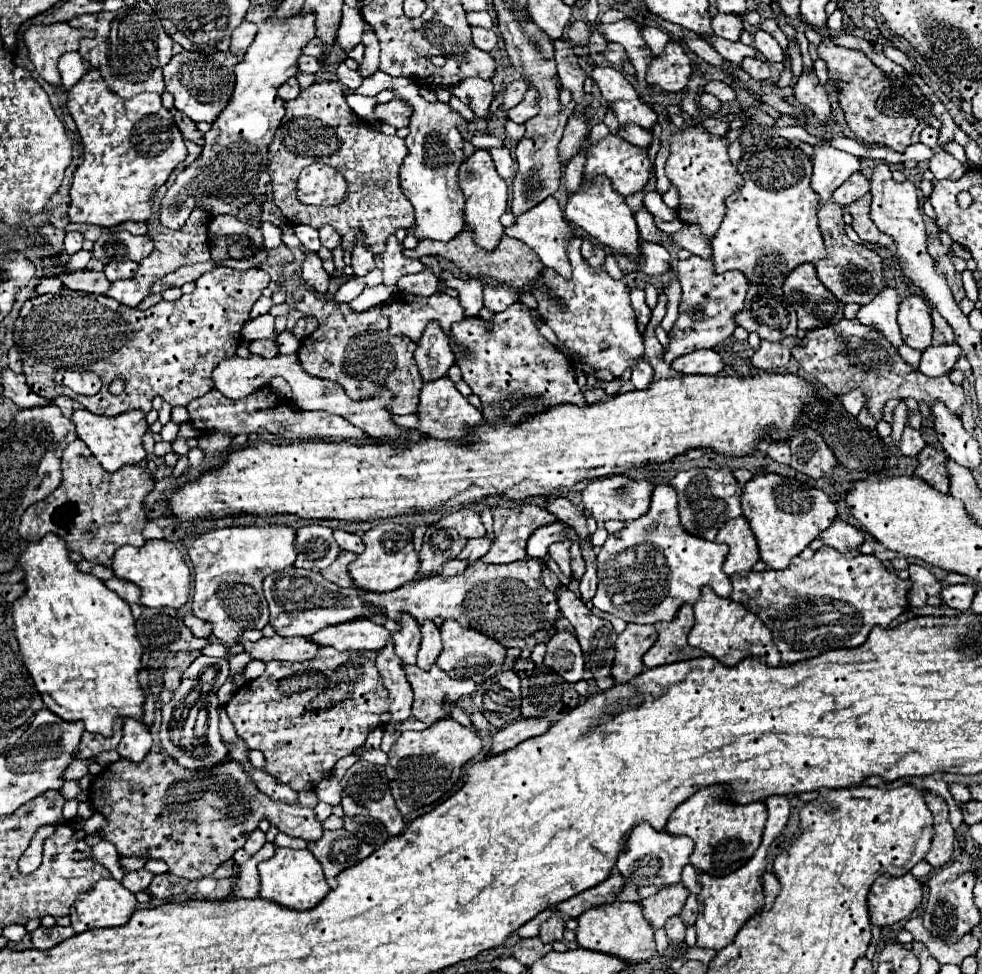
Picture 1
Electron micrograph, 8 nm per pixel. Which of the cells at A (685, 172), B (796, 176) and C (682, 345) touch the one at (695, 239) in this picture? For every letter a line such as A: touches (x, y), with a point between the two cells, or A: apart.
A: touches (698, 227)
B: touches (710, 248)
C: touches (701, 257)

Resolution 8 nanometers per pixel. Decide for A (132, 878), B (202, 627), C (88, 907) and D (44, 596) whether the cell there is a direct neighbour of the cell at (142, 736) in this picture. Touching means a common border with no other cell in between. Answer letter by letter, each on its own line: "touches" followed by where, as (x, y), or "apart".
A: apart
B: apart
C: apart
D: touches (132, 717)

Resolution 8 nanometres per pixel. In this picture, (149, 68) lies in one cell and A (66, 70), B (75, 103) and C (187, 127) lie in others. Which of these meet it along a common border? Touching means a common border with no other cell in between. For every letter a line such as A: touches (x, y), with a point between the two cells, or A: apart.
A: touches (85, 60)
B: touches (117, 92)
C: apart

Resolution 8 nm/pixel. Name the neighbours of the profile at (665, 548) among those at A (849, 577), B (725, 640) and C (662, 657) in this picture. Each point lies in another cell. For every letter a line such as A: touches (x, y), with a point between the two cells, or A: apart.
A: touches (731, 585)
B: touches (713, 590)
C: touches (675, 613)

